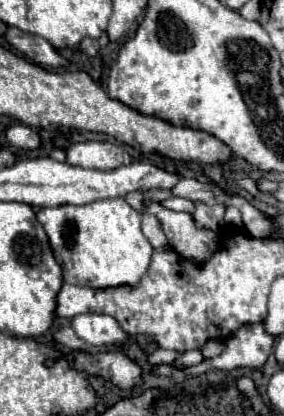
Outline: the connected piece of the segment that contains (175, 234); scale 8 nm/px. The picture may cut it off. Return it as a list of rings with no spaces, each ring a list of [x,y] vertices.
[[[146,202],[146,210],[142,210],[142,212],[148,212],[148,214],[158,216],[158,220],[160,220],[162,226],[164,226],[164,234],[166,234],[168,242],[172,244],[172,248],[174,248],[180,256],[196,258],[196,262],[204,262],[204,260],[208,260],[208,258],[216,252],[216,248],[218,248],[218,234],[212,232],[212,230],[206,230],[206,228],[196,226],[194,218],[192,218],[188,212],[168,210],[168,208],[164,208],[160,202]]]

